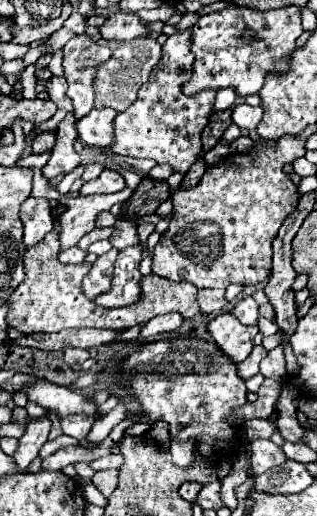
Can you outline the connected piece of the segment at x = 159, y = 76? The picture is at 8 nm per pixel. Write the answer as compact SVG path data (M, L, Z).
M184 29L168 37L162 45L162 59L150 73L150 79L140 87L138 99L114 119L114 143L110 147L114 153L154 159L158 165L168 163L174 173L186 173L190 169L200 155L200 135L208 125L216 101L216 91L198 91L198 95L186 95L182 91L184 81L190 81L192 65L190 29Z

